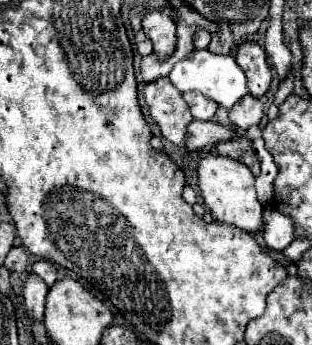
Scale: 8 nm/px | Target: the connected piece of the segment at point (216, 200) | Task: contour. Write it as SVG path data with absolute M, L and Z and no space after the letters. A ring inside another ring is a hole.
M209 154L199 160L199 188L205 208L213 214L217 224L237 226L245 232L261 232L263 226L263 206L257 200L255 176L253 172L237 160Z

